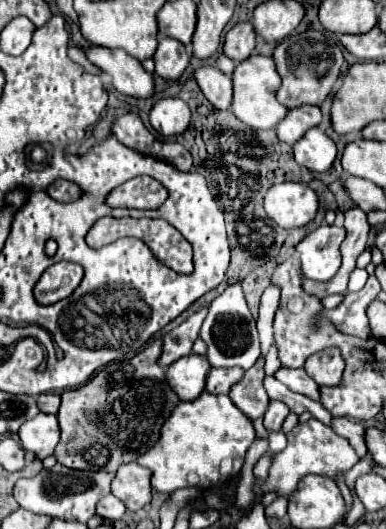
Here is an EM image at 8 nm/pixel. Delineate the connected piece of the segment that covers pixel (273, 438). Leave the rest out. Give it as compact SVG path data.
M270 431L268 433L268 439L270 439L270 449L268 451L278 453L280 449L286 447L286 435L282 431Z

